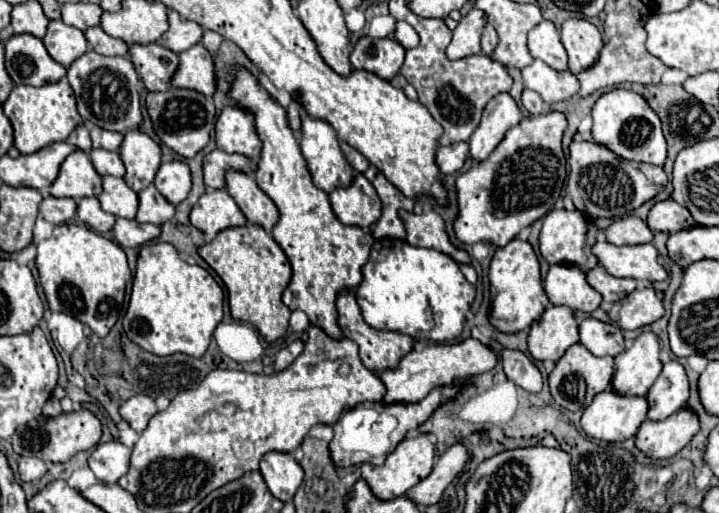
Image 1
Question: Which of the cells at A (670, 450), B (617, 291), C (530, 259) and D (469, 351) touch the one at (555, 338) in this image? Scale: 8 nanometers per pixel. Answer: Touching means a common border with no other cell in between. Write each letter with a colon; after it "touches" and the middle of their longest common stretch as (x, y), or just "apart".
A: apart
B: apart
C: touches (538, 318)
D: apart

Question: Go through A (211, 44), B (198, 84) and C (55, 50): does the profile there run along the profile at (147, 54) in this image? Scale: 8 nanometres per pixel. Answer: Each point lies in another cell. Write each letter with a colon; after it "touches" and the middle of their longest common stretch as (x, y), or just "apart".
A: apart
B: touches (173, 71)
C: apart

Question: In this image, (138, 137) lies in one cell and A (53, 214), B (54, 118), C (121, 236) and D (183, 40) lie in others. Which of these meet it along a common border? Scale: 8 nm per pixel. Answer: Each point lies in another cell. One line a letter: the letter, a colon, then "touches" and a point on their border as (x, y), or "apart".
A: apart
B: apart
C: apart
D: apart

